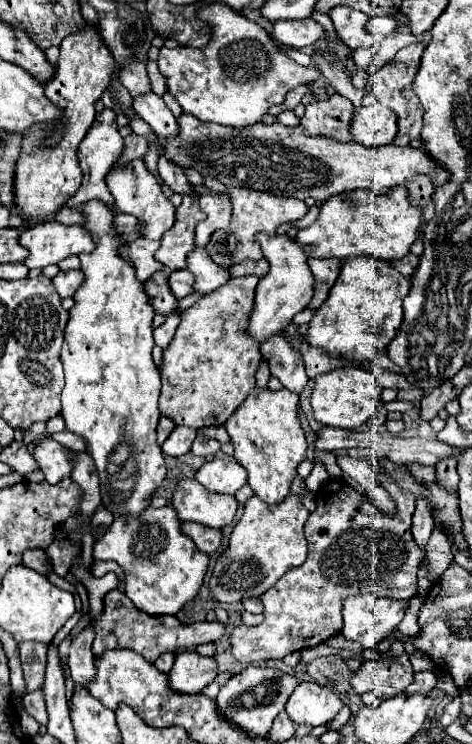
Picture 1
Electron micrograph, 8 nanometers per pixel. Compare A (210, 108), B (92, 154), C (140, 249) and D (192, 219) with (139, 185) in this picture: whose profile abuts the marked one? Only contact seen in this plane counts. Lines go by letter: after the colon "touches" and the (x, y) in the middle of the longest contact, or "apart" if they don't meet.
A: apart
B: touches (109, 190)
C: touches (148, 238)
D: touches (171, 226)

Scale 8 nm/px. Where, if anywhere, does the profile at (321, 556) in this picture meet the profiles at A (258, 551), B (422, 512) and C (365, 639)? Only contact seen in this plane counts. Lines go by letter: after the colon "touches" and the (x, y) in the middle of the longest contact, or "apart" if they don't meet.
A: touches (294, 567)
B: touches (411, 530)
C: touches (365, 594)

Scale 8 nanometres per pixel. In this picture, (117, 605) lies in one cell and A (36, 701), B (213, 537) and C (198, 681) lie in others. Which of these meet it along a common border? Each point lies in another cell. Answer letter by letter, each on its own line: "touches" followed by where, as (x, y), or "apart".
A: apart
B: apart
C: touches (185, 649)

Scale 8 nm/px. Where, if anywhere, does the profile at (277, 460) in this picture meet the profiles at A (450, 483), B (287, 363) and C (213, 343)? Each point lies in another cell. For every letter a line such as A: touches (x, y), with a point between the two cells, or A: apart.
A: apart
B: touches (290, 390)
C: touches (240, 405)

